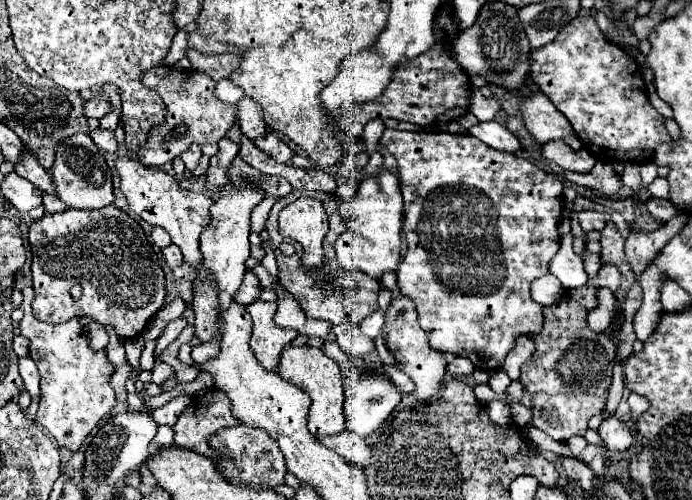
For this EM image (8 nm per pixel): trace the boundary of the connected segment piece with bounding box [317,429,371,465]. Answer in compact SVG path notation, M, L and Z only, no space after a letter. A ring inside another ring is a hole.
M343 429L337 435L329 435L329 437L317 437L319 443L327 445L331 451L335 451L345 463L351 465L367 465L371 463L371 453L369 453L369 445L365 443L365 439L357 437L353 431Z

